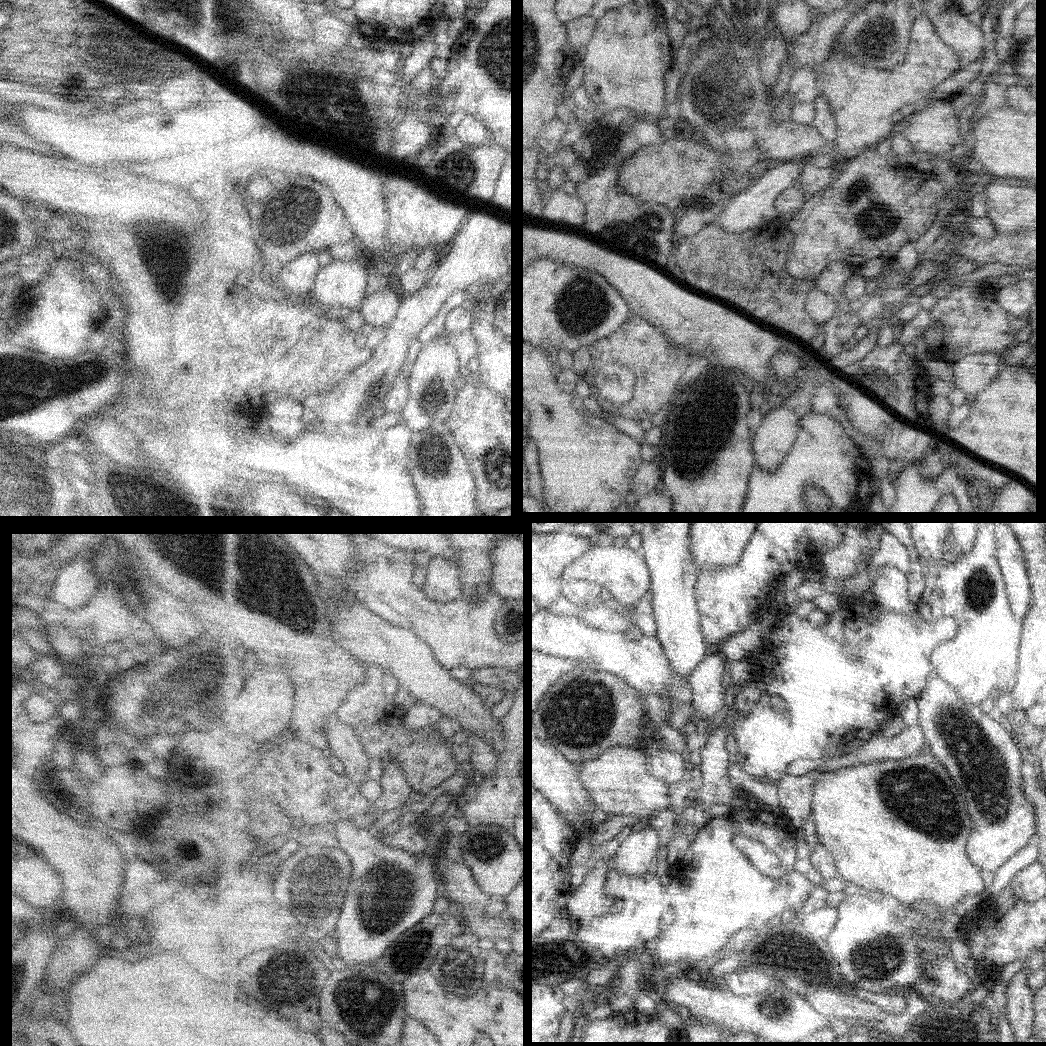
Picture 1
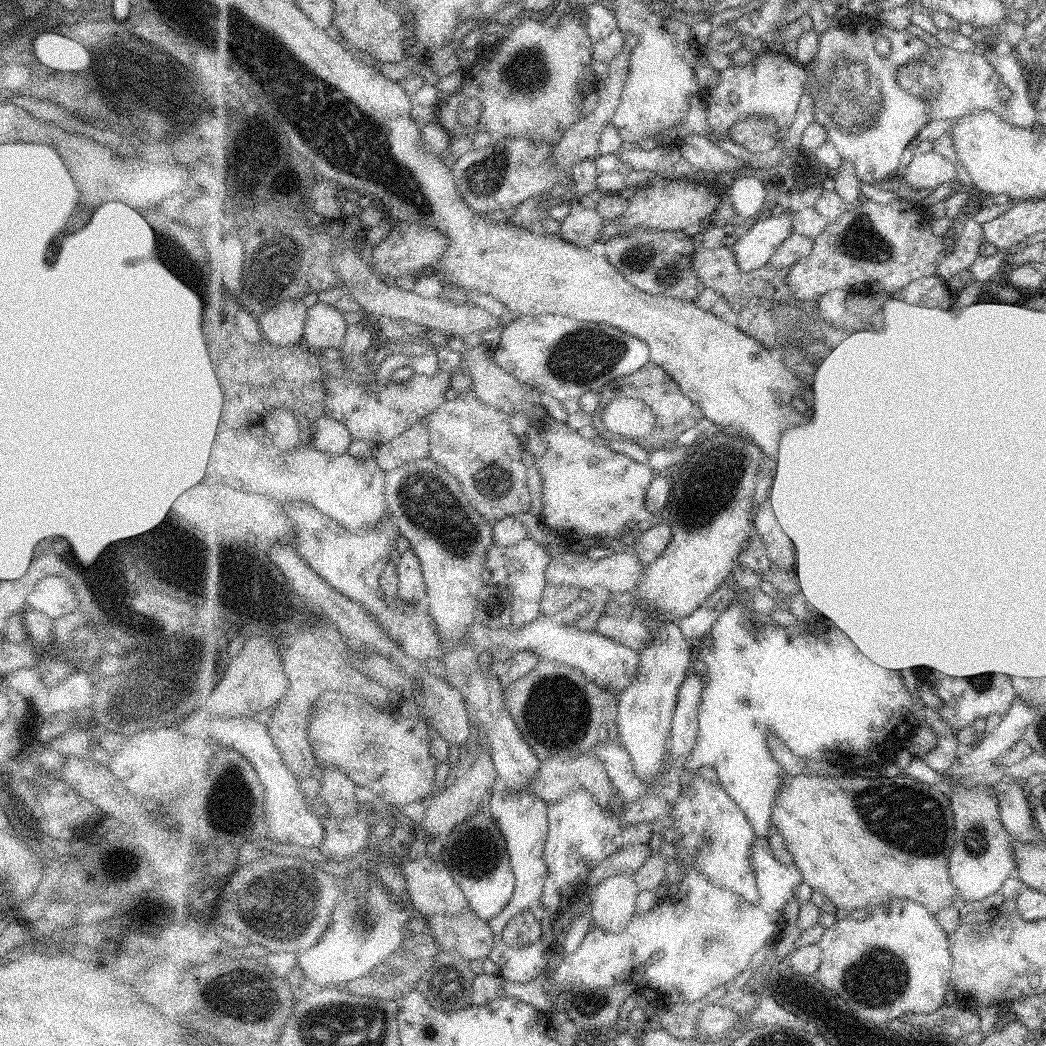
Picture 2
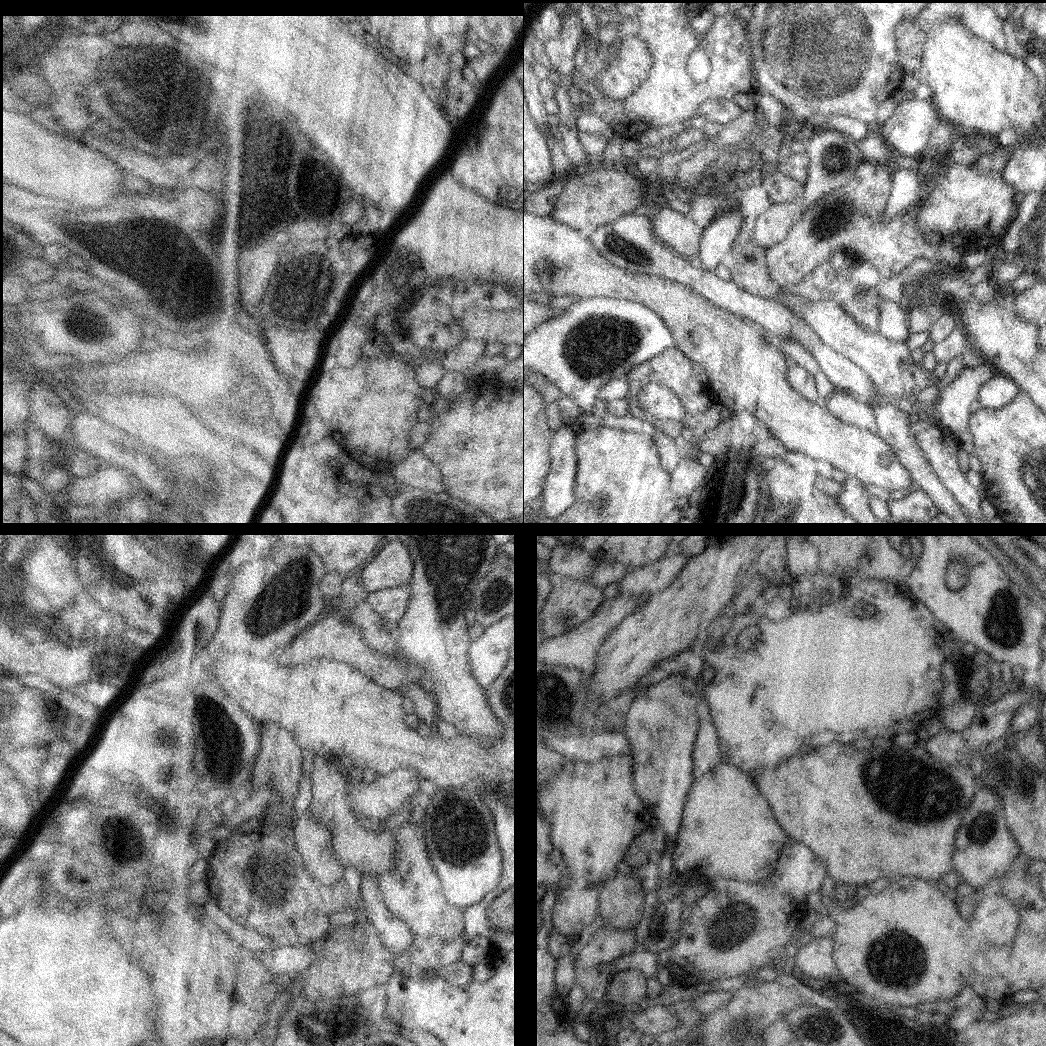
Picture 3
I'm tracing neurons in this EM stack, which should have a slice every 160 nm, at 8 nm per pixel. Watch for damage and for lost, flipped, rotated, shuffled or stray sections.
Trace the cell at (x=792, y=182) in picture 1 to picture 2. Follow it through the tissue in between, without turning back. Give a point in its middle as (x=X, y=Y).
(x=756, y=248)

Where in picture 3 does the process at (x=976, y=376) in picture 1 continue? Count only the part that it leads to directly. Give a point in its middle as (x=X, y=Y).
(x=998, y=393)

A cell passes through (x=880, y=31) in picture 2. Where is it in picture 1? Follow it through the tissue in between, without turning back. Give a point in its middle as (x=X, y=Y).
(x=864, y=96)

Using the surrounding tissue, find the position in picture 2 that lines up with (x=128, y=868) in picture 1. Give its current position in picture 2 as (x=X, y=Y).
(x=67, y=878)

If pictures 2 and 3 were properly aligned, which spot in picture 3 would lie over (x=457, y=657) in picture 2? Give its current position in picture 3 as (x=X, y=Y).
(x=433, y=645)

